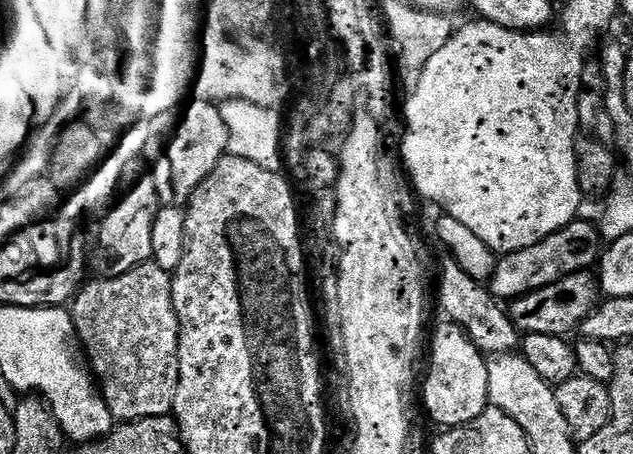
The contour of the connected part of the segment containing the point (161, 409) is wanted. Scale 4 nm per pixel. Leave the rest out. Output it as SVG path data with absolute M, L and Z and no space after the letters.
M148 261L125 274L104 276L101 279L101 282L89 281L81 286L80 293L70 303L70 313L87 365L98 383L100 393L104 395L104 402L110 408L113 419L120 424L136 422L139 418L171 415L180 379L180 325L174 312L172 275L162 272L156 262Z

